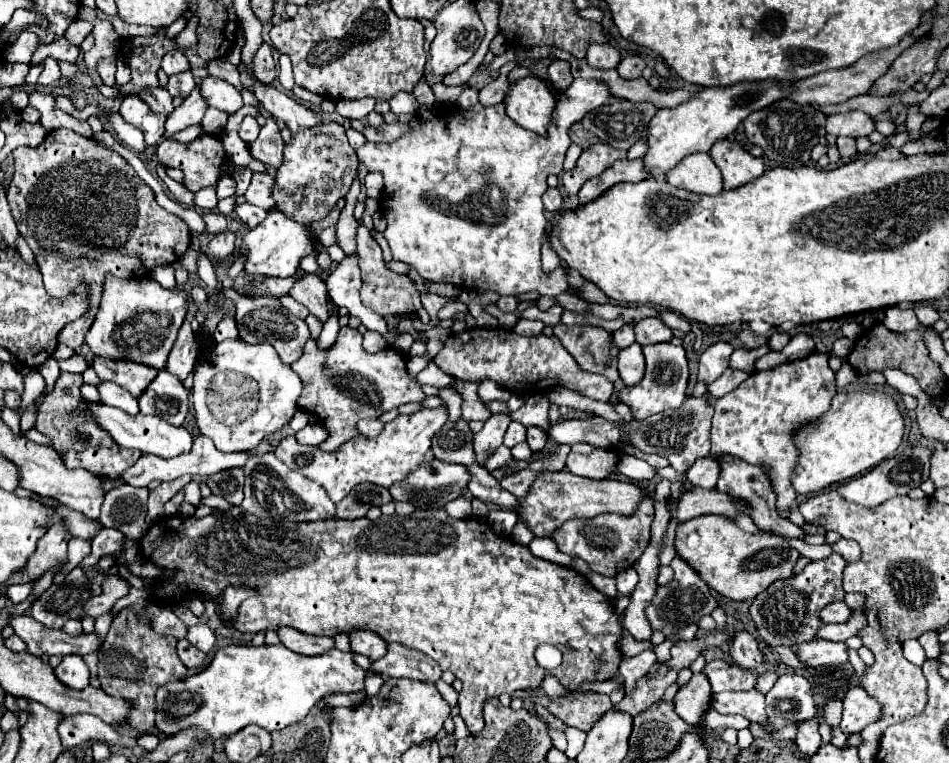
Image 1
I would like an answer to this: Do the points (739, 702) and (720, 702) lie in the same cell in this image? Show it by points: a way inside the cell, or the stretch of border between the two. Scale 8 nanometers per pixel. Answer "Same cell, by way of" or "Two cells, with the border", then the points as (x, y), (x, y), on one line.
Same cell, by way of (723, 699)

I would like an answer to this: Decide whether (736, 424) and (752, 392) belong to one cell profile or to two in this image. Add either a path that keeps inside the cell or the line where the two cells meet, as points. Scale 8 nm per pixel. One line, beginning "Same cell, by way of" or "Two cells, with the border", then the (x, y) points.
Same cell, by way of (738, 427), (745, 423), (762, 410)

